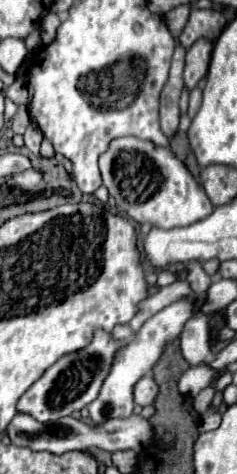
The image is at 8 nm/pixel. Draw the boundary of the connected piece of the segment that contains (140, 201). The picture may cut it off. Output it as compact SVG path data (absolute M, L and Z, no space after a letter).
M118 137L98 159L102 185L108 189L116 207L136 223L150 223L162 229L190 225L212 213L214 205L190 171L166 147L138 137Z

